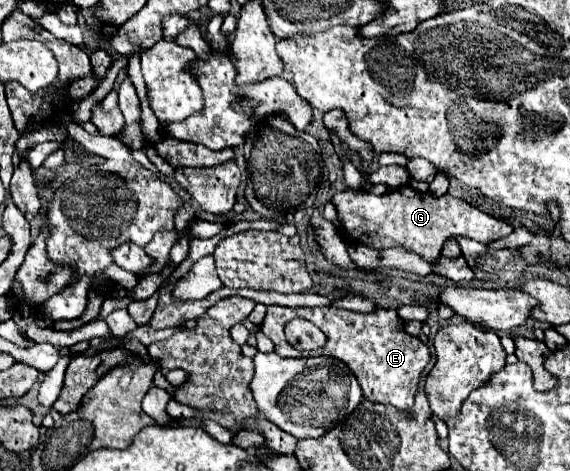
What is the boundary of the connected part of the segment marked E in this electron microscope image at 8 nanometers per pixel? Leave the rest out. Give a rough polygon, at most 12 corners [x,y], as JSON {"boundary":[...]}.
{"boundary":[[268,306],[262,332],[280,356],[294,316],[328,342],[308,356],[342,360],[364,398],[414,408],[428,346],[396,310]]}

